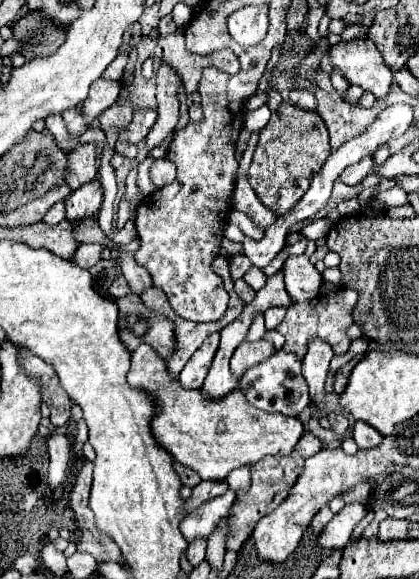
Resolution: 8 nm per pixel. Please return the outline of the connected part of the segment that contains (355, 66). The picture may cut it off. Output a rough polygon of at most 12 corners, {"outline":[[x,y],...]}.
{"outline":[[370,36],[330,46],[350,84],[388,94],[392,70]]}

